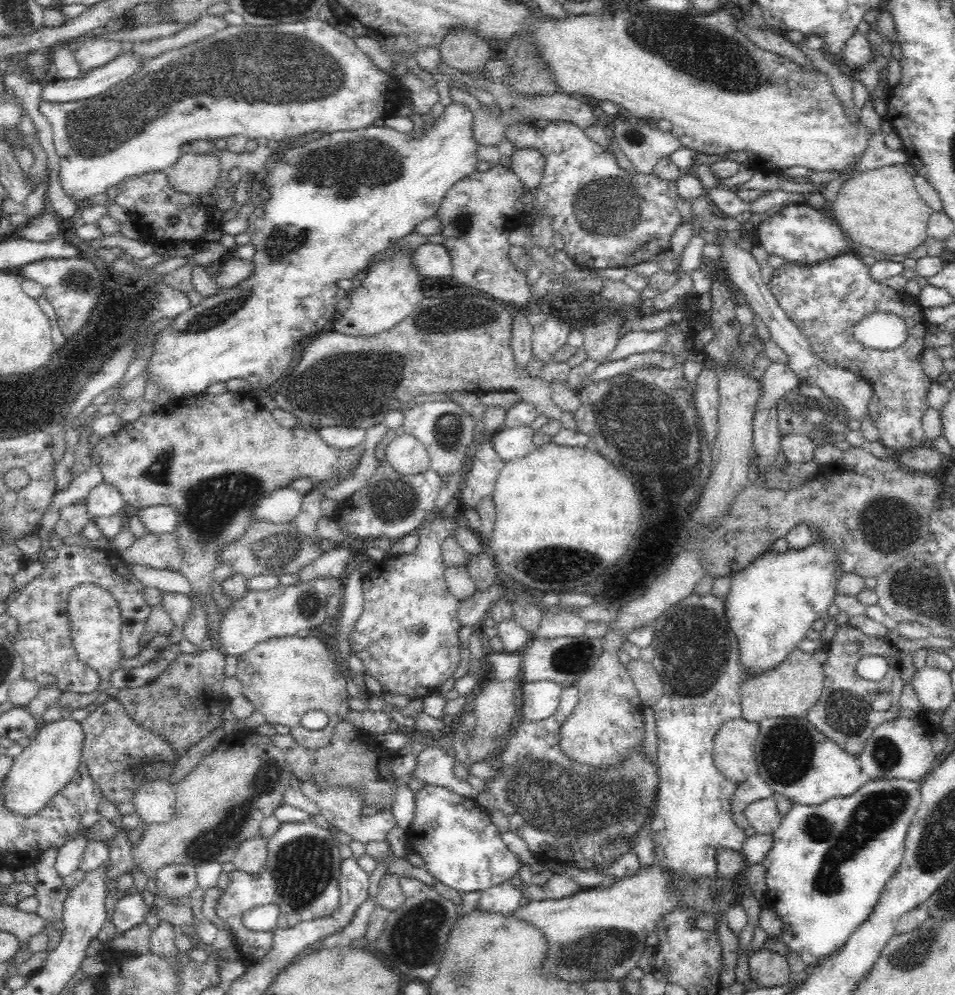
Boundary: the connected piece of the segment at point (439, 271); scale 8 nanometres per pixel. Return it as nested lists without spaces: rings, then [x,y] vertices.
[[[424,241],[424,244],[414,249],[412,258],[419,271],[417,274],[420,274],[424,279],[427,277],[441,279],[453,275],[450,253],[443,244]]]

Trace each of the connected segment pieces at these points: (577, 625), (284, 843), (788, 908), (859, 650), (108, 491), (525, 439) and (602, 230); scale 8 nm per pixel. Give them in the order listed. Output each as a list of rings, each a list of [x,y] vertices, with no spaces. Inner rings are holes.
[[[561,610],[556,614],[544,616],[538,635],[534,635],[532,639],[583,636],[586,634],[586,626],[587,622],[582,616]]]
[[[311,819],[298,822],[280,823],[274,836],[267,839],[268,849],[265,865],[257,873],[248,873],[240,870],[228,872],[229,884],[224,890],[224,894],[214,906],[217,915],[228,922],[232,932],[232,942],[236,949],[240,951],[241,960],[252,959],[254,962],[260,961],[263,956],[270,952],[270,938],[273,938],[273,931],[256,932],[246,928],[242,924],[242,914],[255,906],[274,904],[278,906],[279,915],[277,928],[290,928],[302,921],[316,920],[331,915],[340,904],[340,886],[338,877],[341,873],[341,862],[339,841],[329,829],[319,827]]]
[[[865,779],[862,786],[856,792],[850,794],[850,796],[831,798],[830,800],[825,800],[822,804],[816,805],[792,803],[790,811],[781,816],[780,826],[771,834],[772,848],[768,850],[768,856],[764,856],[764,860],[760,863],[766,869],[765,883],[768,888],[767,894],[770,894],[772,900],[776,900],[773,909],[780,916],[780,920],[784,922],[780,942],[784,942],[789,950],[799,955],[806,952],[806,954],[812,954],[814,958],[828,958],[834,952],[838,952],[838,949],[846,944],[846,940],[848,940],[852,932],[872,914],[872,908],[876,906],[888,880],[896,874],[896,870],[902,862],[908,826],[921,802],[921,783],[922,780]]]
[[[847,625],[838,628],[834,639],[825,645],[825,649],[828,650],[828,660],[822,664],[823,690],[816,704],[808,710],[806,718],[824,736],[840,745],[844,752],[858,756],[877,726],[898,717],[899,702],[905,685],[898,672],[892,645],[885,637],[870,638],[858,628]],[[869,655],[882,656],[888,662],[887,674],[879,682],[865,680],[857,674],[858,660]]]
[[[102,482],[88,493],[86,505],[91,517],[101,517],[121,514],[125,502],[114,485]]]
[[[516,426],[516,428],[501,428],[497,430],[492,438],[492,444],[498,456],[505,462],[512,459],[519,459],[532,452],[536,446],[532,442],[532,437],[536,430],[528,426]]]
[[[552,120],[546,126],[536,128],[526,124],[511,124],[505,131],[514,148],[530,148],[544,157],[545,166],[534,208],[524,215],[524,227],[531,226],[536,216],[548,216],[554,232],[559,232],[565,242],[565,251],[582,270],[629,268],[650,261],[663,251],[670,250],[670,238],[681,225],[682,218],[677,205],[677,184],[660,180],[654,174],[629,174],[621,169],[617,159],[602,146],[592,142],[576,124]]]

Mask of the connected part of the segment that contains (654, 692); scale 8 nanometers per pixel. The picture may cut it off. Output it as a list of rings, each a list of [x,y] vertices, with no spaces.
[[[632,660],[626,668],[644,705],[652,706],[664,696],[660,674],[651,662]]]

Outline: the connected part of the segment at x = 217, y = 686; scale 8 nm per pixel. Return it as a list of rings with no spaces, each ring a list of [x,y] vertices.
[[[214,648],[195,654],[178,654],[156,679],[140,688],[120,689],[115,699],[132,717],[132,722],[163,736],[176,755],[182,757],[212,730],[223,726],[222,711],[231,700],[223,692],[226,657]]]

